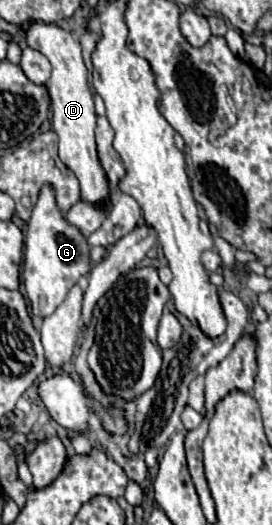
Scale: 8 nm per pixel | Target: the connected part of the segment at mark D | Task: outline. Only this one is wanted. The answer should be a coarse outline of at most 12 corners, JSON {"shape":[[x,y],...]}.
{"shape":[[58,25],[26,41],[52,65],[46,89],[60,159],[82,199],[110,197],[80,43]]}

